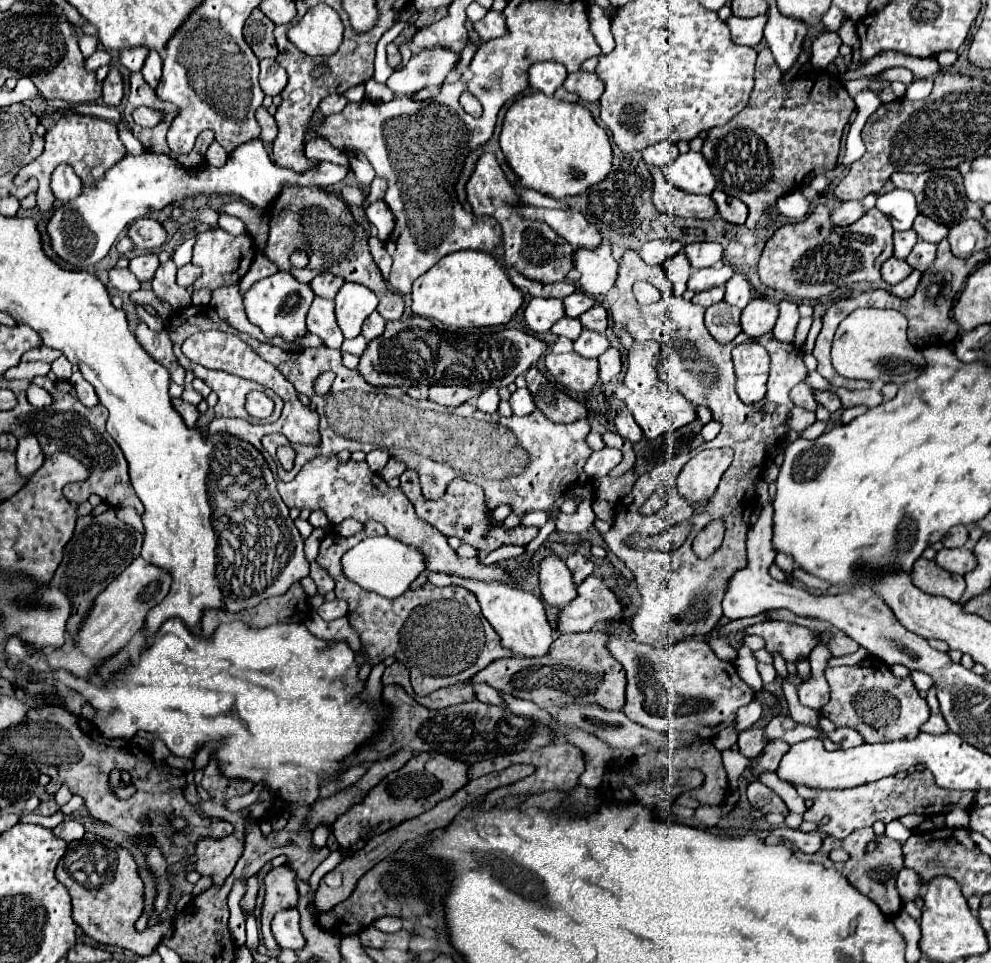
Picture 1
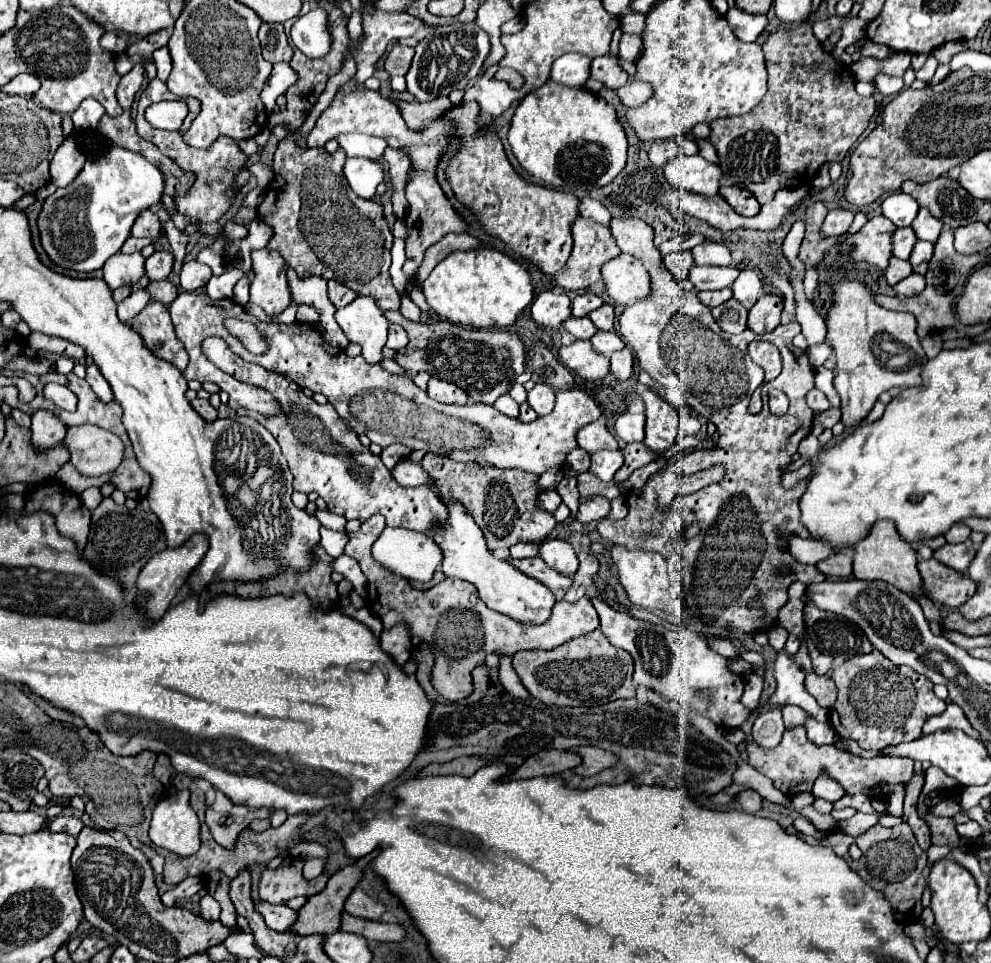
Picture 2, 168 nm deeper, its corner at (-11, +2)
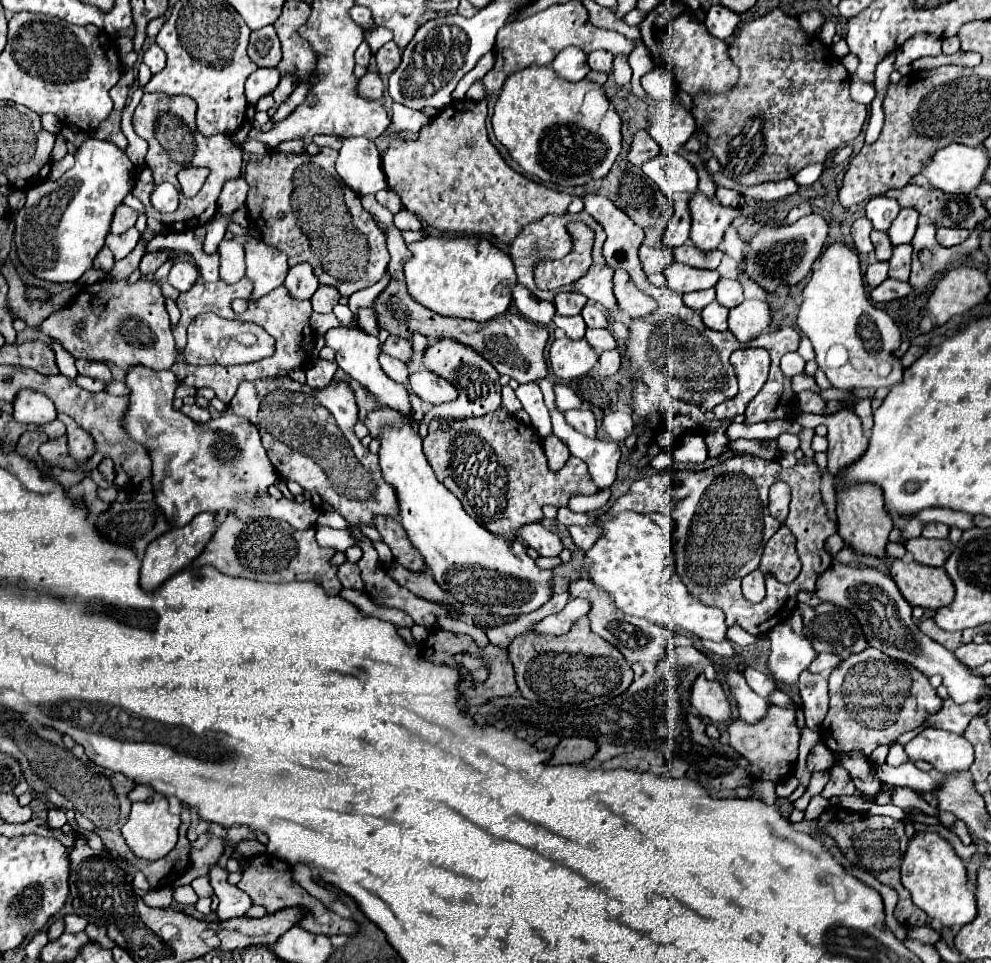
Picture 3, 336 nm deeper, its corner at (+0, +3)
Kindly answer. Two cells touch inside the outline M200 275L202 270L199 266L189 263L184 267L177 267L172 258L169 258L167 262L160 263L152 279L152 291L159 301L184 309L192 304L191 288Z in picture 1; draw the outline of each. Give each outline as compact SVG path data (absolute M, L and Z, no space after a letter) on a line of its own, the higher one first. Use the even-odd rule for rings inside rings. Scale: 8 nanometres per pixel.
M172 258L165 263L161 262L152 279L152 291L159 301L184 309L188 304L192 304L192 292L177 283L177 271L178 267L173 264Z
M189 263L184 267L178 267L176 280L181 287L191 289L193 283L199 279L200 275L202 275L200 267Z

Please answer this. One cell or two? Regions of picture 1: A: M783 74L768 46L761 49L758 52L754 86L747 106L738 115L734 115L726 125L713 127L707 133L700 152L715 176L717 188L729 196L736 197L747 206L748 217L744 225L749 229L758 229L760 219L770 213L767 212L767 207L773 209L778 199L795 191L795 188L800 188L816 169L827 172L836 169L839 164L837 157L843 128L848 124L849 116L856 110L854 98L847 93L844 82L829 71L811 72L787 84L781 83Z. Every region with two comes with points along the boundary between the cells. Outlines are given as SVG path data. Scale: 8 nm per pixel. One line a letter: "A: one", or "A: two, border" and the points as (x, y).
A: one

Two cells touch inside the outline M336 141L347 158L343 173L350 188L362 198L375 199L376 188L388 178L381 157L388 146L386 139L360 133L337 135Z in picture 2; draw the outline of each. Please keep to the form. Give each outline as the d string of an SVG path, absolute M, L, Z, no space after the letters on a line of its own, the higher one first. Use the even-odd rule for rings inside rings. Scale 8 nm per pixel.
M346 133L337 135L335 138L340 144L340 149L344 150L347 157L381 160L385 149L389 147L386 139L360 133Z
M365 157L346 158L343 173L354 193L362 198L375 199L376 188L388 178L383 163Z

